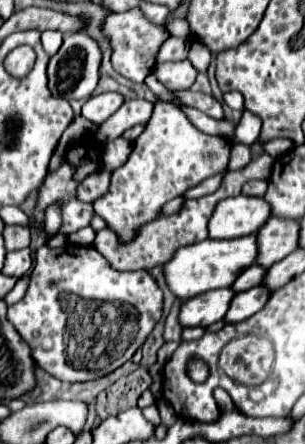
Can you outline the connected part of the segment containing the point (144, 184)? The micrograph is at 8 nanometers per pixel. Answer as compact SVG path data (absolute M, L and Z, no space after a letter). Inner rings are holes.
M158 101L146 131L134 141L132 155L122 167L112 171L110 189L94 201L94 209L106 221L106 227L116 233L120 243L130 243L130 239L136 239L140 227L160 217L164 203L184 195L206 177L226 171L230 149L228 139L198 131L176 105Z

